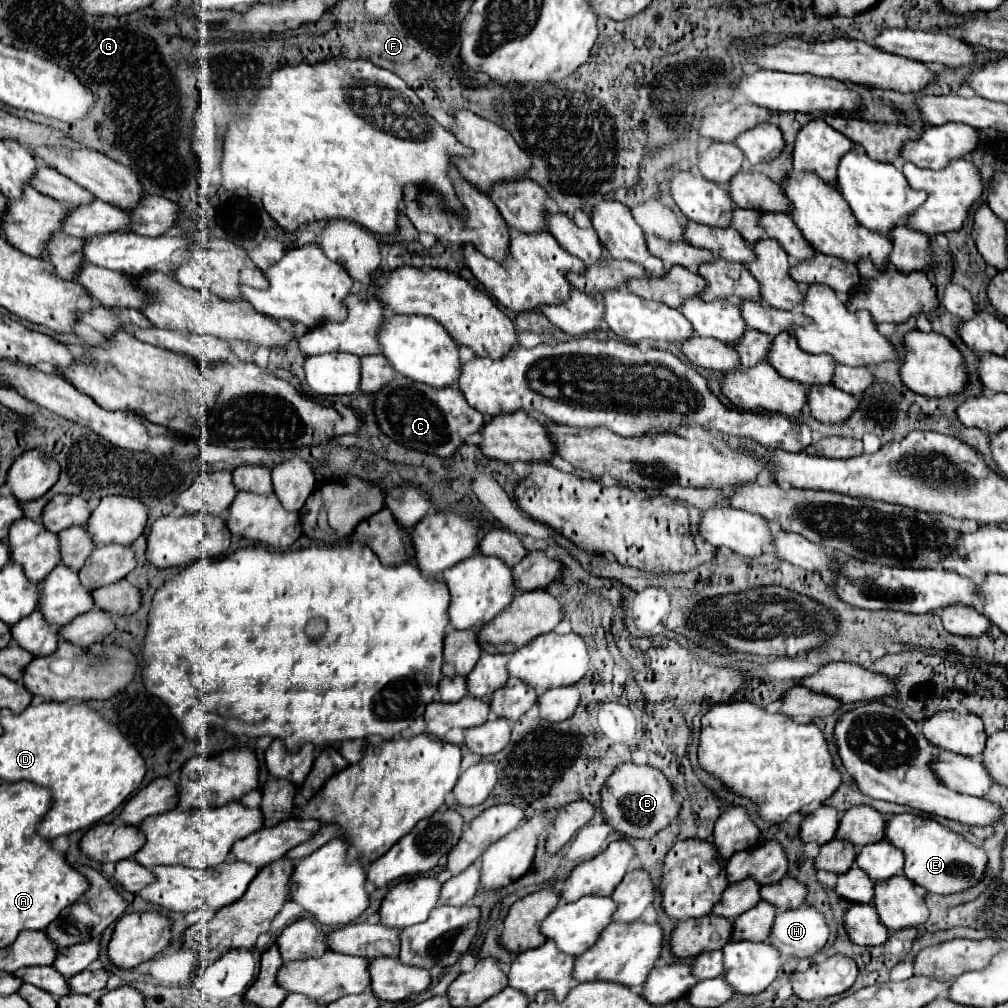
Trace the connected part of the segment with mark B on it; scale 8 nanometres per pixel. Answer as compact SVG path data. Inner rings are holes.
M621 763L605 781L601 789L601 815L607 825L611 825L613 831L619 831L627 839L649 839L659 829L669 825L679 815L679 805L673 801L673 789L671 783L663 777L661 771L649 767L649 765L635 765L635 763Z

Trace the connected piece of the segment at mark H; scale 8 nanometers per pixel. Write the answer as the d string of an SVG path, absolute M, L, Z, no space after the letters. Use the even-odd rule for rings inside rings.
M801 907L793 911L777 913L773 929L769 933L769 943L779 949L785 957L811 957L829 939L829 927L823 915L815 907Z

